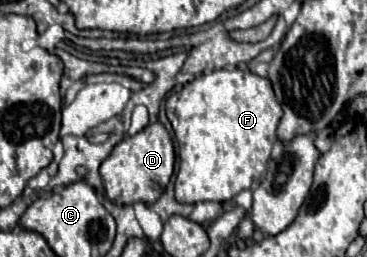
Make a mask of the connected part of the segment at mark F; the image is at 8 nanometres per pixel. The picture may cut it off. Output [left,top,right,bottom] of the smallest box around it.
[165,68,283,202]

